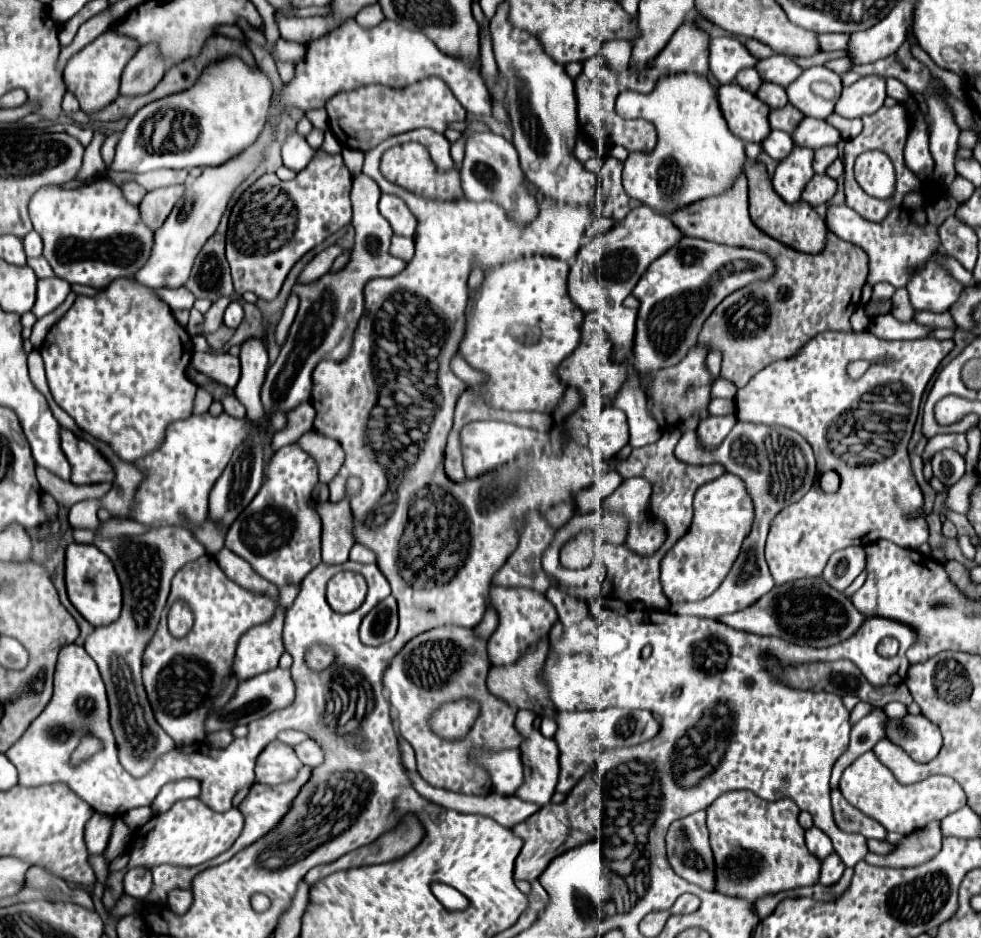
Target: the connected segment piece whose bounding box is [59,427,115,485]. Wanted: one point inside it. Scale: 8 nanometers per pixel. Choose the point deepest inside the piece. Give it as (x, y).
(89, 466)

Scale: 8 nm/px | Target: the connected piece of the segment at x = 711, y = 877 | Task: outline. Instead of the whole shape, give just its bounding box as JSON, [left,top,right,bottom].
[665,811,715,891]

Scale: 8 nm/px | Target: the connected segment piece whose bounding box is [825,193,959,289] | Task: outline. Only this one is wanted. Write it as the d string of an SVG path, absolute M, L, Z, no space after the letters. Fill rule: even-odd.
M943 193L939 195L939 199L935 199L927 209L927 223L925 225L917 225L911 221L911 213L903 207L893 207L889 211L889 215L885 217L883 223L869 223L865 219L861 219L853 209L843 207L843 205L829 205L827 209L827 229L831 233L835 233L839 239L849 241L857 247L861 247L867 255L869 255L869 277L867 277L867 285L877 285L881 281L891 283L895 289L905 287L913 269L917 269L919 265L923 265L939 247L939 235L937 229L943 225L943 221L951 215L955 215L959 203L949 195Z

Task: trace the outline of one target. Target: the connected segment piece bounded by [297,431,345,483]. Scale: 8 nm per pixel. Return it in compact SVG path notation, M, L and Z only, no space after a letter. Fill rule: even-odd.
M315 431L305 433L297 443L317 463L319 481L329 483L337 475L337 471L339 471L339 467L343 465L343 459L345 459L341 445L337 445L337 441L331 441L329 437L323 437Z

